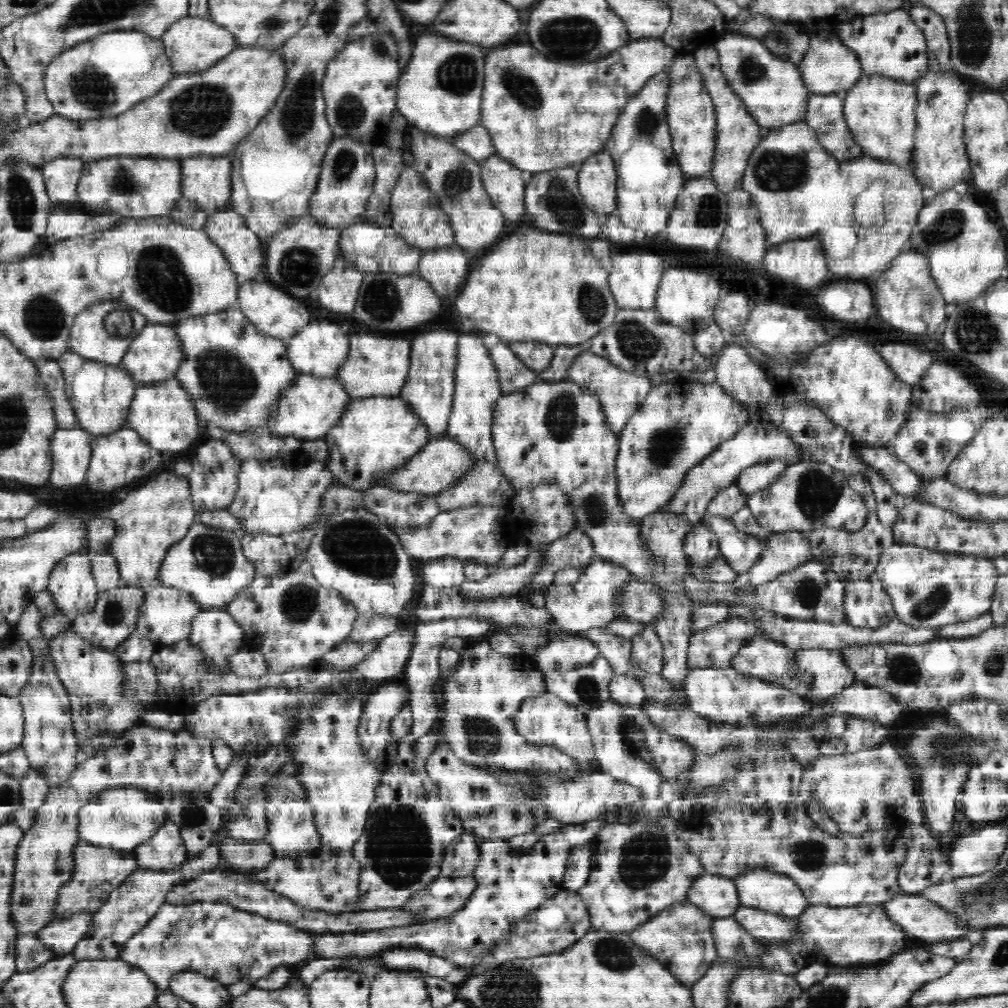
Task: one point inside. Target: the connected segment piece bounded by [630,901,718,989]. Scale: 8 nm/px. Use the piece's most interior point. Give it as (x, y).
(680, 936)

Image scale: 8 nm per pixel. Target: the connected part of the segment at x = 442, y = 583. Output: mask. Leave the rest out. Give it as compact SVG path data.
M456 558L427 561L422 574L423 582L434 588L460 586L466 580L464 562Z

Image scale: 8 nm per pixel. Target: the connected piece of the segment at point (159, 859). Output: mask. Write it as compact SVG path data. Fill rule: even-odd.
M166 819L151 839L132 851L140 870L173 871L187 860L179 826Z

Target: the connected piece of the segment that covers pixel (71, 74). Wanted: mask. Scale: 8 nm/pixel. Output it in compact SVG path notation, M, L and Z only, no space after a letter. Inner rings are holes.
M130 29L102 34L57 53L45 69L44 87L56 115L75 121L98 120L115 117L132 104L156 96L174 75L162 39Z

